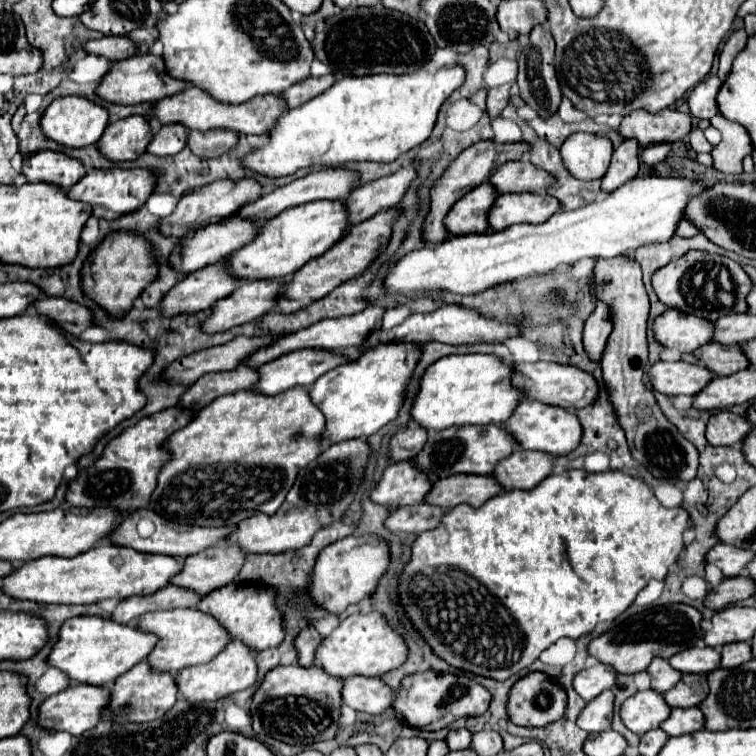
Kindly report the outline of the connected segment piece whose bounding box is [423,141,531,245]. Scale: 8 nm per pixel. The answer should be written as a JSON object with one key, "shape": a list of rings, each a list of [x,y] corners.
{"shape":[[[479,141],[475,145],[471,145],[469,149],[465,149],[445,171],[443,175],[433,183],[431,187],[431,203],[429,203],[429,213],[423,221],[423,241],[425,243],[441,243],[443,239],[447,239],[447,231],[443,227],[443,219],[449,211],[449,205],[453,205],[457,199],[461,199],[465,193],[469,193],[473,187],[481,185],[483,181],[487,181],[487,175],[491,175],[491,171],[507,161],[515,161],[515,159],[521,159],[523,153],[529,153],[531,151],[531,145],[527,143],[503,143],[503,145],[497,145],[493,141]]]}

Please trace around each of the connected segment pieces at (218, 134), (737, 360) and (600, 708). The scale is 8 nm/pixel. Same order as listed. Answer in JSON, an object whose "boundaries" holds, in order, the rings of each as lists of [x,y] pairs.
{"boundaries":[[[[189,131],[187,135],[187,147],[197,157],[221,157],[235,143],[235,131]]],[[[705,343],[699,351],[699,359],[703,361],[703,365],[715,375],[731,375],[747,367],[747,359],[739,355],[737,345],[723,347],[719,343]]],[[[603,691],[599,697],[595,697],[585,705],[581,715],[577,717],[577,725],[587,733],[601,733],[611,729],[613,701],[615,695],[611,691]]]]}

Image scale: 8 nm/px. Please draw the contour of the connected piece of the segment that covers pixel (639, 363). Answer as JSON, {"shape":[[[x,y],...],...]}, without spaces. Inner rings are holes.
{"shape":[[[619,255],[613,259],[597,257],[593,267],[591,285],[599,289],[599,301],[611,309],[613,331],[609,335],[607,349],[601,359],[601,371],[609,401],[615,409],[617,421],[625,431],[625,437],[631,447],[633,459],[643,465],[655,479],[681,479],[691,481],[697,477],[699,453],[695,447],[679,433],[679,429],[667,421],[659,409],[655,395],[643,383],[643,373],[649,363],[647,351],[647,315],[649,299],[641,281],[641,267],[633,257]],[[675,457],[675,465],[673,465]]]}

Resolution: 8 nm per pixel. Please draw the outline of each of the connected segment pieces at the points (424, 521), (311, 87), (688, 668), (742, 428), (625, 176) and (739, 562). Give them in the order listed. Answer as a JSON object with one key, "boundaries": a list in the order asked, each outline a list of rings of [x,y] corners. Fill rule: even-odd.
{"boundaries":[[[[421,503],[415,507],[399,507],[391,511],[389,517],[385,519],[385,527],[391,533],[421,533],[435,529],[441,517],[443,517],[441,507]]],[[[307,77],[307,79],[291,85],[287,91],[283,91],[281,97],[287,101],[287,107],[293,109],[293,107],[299,107],[299,105],[307,103],[315,95],[323,93],[327,87],[331,87],[331,83],[335,83],[333,77],[321,77],[321,79]]],[[[687,647],[685,651],[679,651],[677,655],[669,657],[669,665],[675,667],[679,673],[697,673],[697,675],[703,675],[703,673],[709,673],[713,669],[719,667],[719,649],[711,649],[711,647]]],[[[719,411],[709,417],[705,435],[711,445],[737,445],[743,441],[743,435],[747,435],[749,427],[751,425],[745,417],[731,411]]],[[[633,139],[623,141],[615,149],[615,153],[611,157],[611,165],[601,179],[601,193],[611,193],[637,175],[639,153],[641,153],[641,147]]],[[[717,543],[705,555],[705,563],[719,567],[725,577],[737,577],[745,571],[745,567],[753,559],[753,555],[755,553],[751,553],[751,551],[739,551],[739,547],[727,547],[725,543]]]]}

